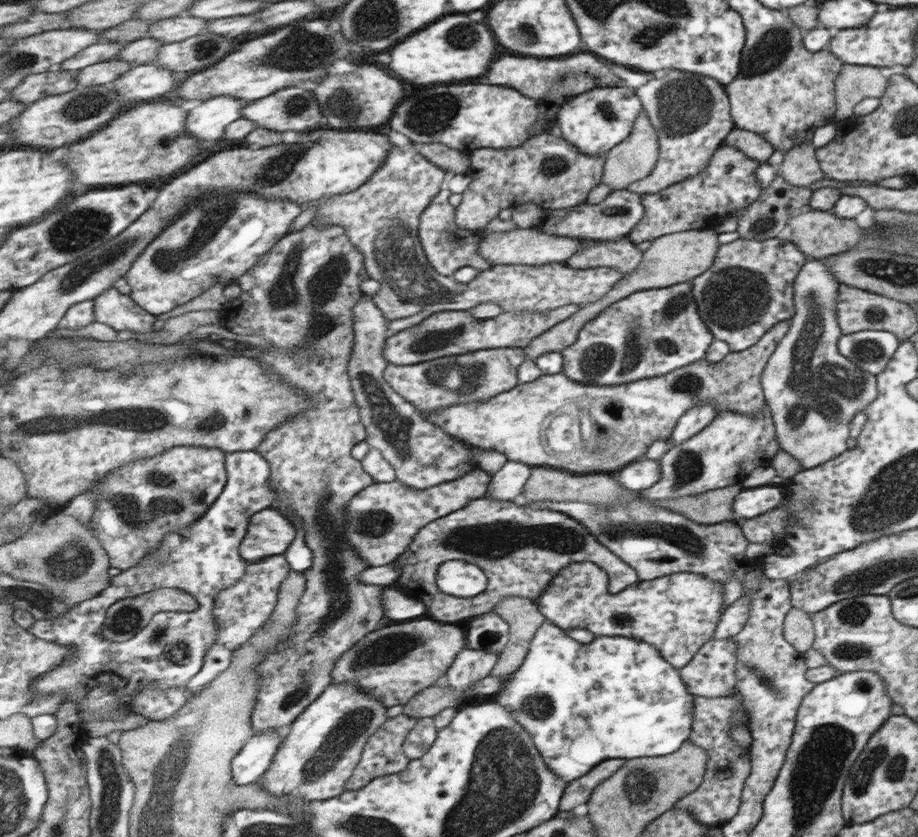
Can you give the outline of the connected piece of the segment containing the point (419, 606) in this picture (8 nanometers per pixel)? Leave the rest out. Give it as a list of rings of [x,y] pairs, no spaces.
[[[386,586],[382,590],[383,614],[388,620],[402,623],[426,616],[425,605],[420,600],[405,596],[400,590]]]

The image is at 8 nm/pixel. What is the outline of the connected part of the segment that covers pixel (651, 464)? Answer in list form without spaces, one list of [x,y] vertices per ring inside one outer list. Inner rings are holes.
[[[641,458],[616,472],[614,478],[624,490],[642,492],[654,487],[656,482],[660,481],[660,462]]]

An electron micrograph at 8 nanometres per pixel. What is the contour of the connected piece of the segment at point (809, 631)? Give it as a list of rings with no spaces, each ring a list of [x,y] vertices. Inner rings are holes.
[[[792,608],[784,622],[784,637],[802,654],[813,648],[817,640],[814,613]]]

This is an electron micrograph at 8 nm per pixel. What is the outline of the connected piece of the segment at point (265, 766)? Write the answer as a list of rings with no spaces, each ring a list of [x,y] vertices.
[[[285,726],[280,730],[275,728],[254,736],[233,760],[233,780],[242,785],[262,780],[290,731],[291,726]]]

